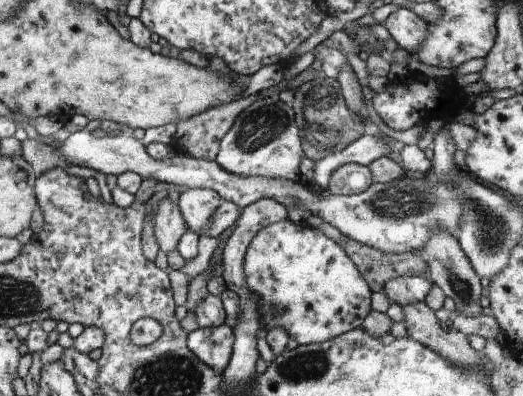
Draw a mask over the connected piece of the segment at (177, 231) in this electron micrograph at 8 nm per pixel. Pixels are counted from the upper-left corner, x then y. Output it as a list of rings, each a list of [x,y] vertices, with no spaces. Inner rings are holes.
[[[165,197],[157,206],[153,216],[153,227],[159,247],[168,254],[177,250],[179,240],[188,230],[188,223],[181,213],[180,206],[176,206],[169,197]]]

